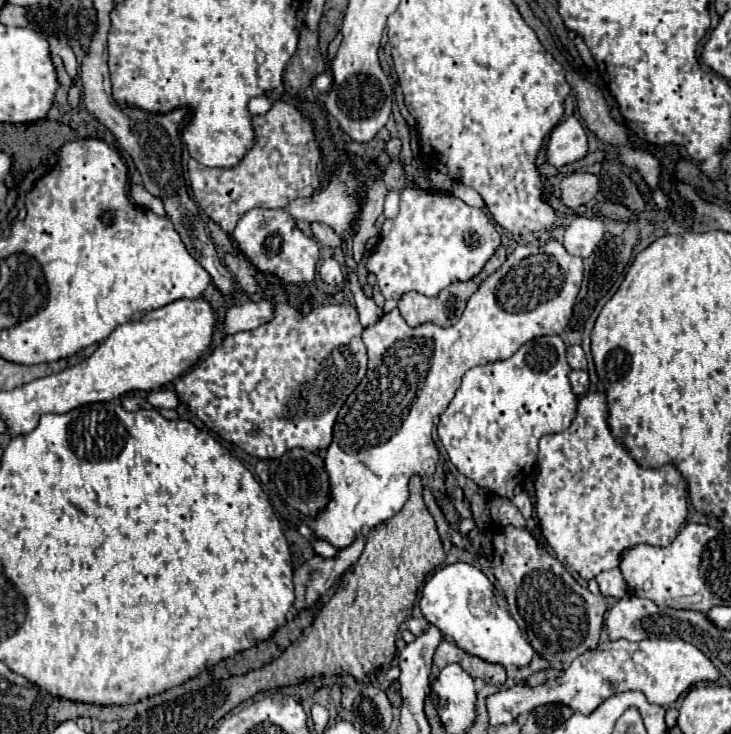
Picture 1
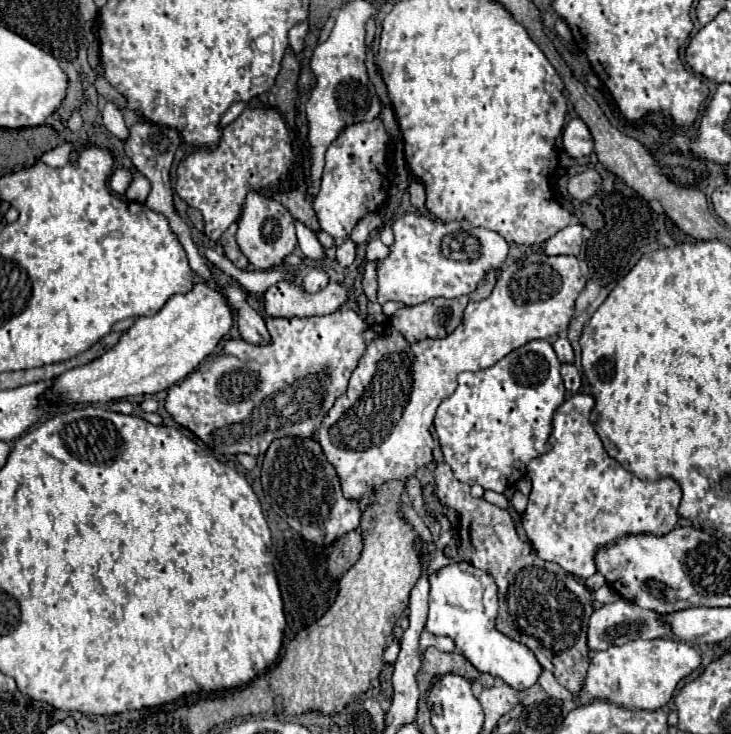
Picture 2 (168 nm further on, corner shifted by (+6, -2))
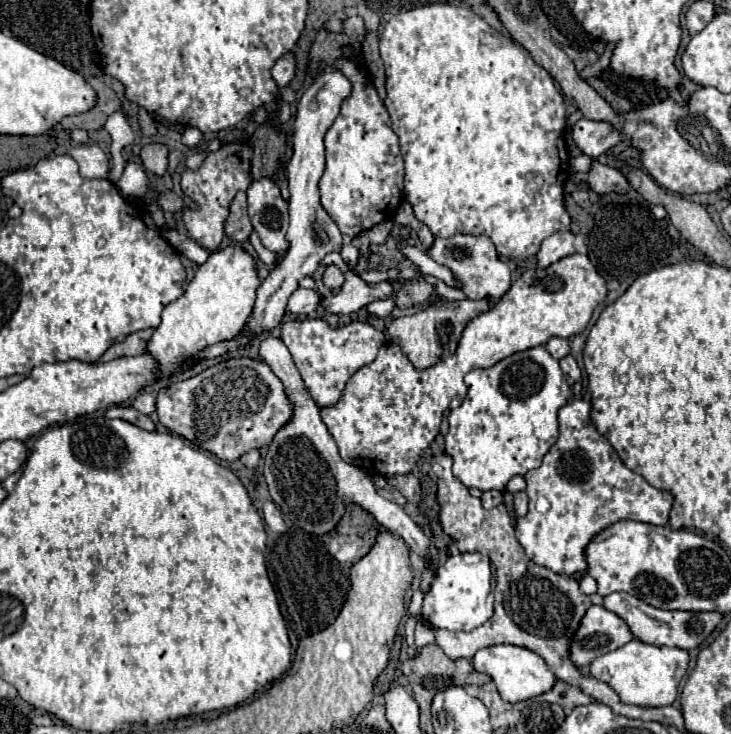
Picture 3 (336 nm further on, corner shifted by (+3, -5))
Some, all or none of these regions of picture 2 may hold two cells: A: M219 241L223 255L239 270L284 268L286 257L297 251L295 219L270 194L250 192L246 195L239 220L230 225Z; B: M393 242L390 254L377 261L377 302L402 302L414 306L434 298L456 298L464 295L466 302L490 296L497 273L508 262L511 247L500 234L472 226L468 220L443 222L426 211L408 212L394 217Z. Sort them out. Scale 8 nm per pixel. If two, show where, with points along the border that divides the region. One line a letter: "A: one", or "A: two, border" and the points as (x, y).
A: two, border (237, 223), (235, 241), (250, 267)
B: two, border (498, 271), (491, 268), (473, 290), (469, 294), (464, 295)

